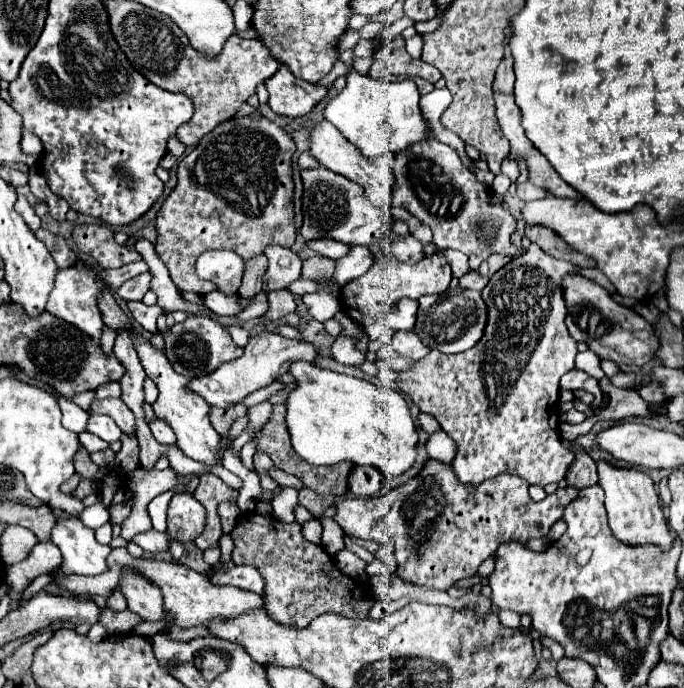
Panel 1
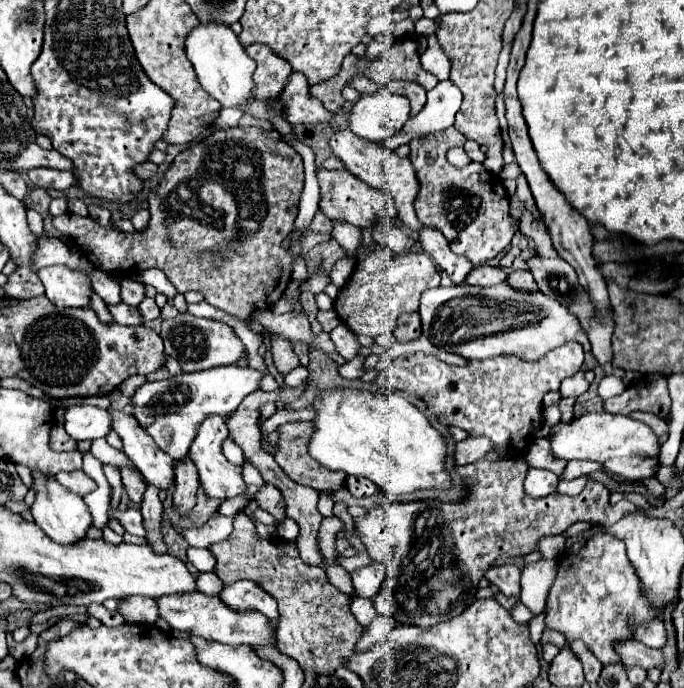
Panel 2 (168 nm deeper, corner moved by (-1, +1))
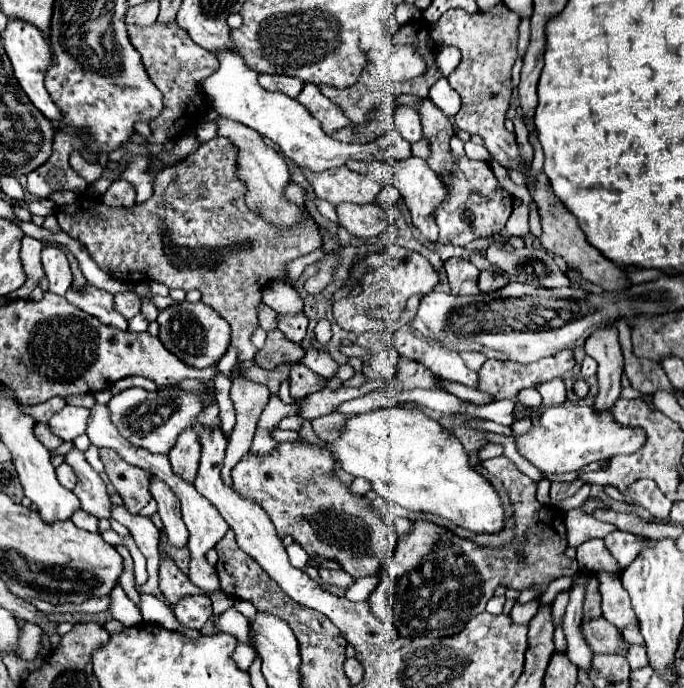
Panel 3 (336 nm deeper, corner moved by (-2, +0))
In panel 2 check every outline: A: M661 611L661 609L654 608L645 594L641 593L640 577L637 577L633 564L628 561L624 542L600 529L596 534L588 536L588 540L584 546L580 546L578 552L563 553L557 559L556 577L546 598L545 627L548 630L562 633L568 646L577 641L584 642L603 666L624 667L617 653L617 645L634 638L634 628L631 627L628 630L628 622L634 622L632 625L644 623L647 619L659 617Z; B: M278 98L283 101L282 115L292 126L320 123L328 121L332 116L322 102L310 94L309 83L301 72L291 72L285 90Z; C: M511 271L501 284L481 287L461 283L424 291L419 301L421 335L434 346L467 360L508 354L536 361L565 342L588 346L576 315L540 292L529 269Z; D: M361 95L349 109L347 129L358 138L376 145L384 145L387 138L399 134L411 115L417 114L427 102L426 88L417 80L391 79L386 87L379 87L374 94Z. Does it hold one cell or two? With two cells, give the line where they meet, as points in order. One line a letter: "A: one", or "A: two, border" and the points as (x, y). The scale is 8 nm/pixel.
A: one
B: one
C: two, border (505, 280), (512, 288), (518, 291), (538, 291)
D: two, border (384, 87), (394, 93), (403, 94), (407, 98), (411, 114)

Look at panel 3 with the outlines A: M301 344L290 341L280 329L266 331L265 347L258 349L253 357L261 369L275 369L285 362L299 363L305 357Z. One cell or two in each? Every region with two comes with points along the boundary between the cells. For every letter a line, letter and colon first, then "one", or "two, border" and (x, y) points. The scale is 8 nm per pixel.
A: one

